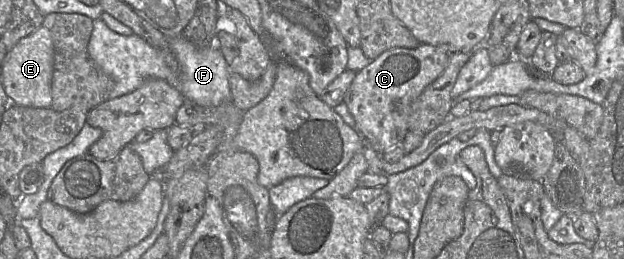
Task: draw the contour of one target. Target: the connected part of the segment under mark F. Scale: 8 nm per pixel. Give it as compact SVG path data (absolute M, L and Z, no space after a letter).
M97 18L88 45L91 60L114 81L108 99L128 94L151 79L162 79L178 89L187 101L202 108L213 108L232 101L229 84L230 68L217 45L203 48L195 46L185 37L169 40L170 58L166 52L156 49L136 34L121 35L112 31L106 23Z

